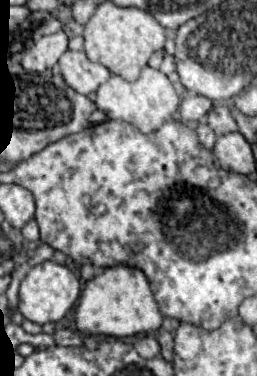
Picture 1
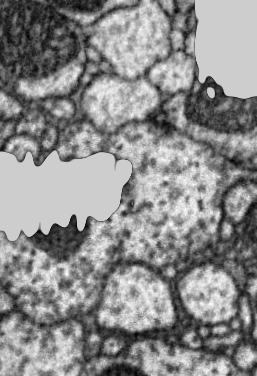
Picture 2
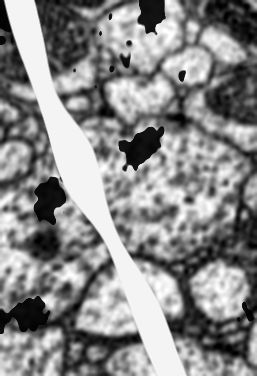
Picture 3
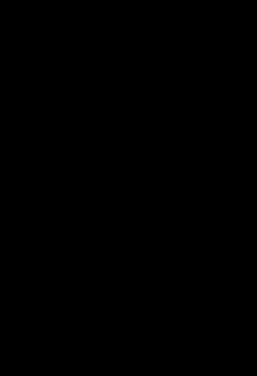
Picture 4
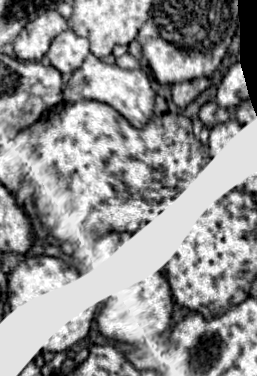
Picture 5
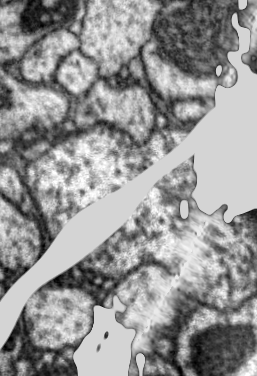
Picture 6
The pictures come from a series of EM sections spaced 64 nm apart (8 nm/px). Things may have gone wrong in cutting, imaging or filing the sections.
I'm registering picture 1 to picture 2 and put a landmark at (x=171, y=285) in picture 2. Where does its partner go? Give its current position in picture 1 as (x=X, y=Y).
(x=85, y=285)

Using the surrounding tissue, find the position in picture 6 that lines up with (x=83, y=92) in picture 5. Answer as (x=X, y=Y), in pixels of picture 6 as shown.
(x=96, y=117)

